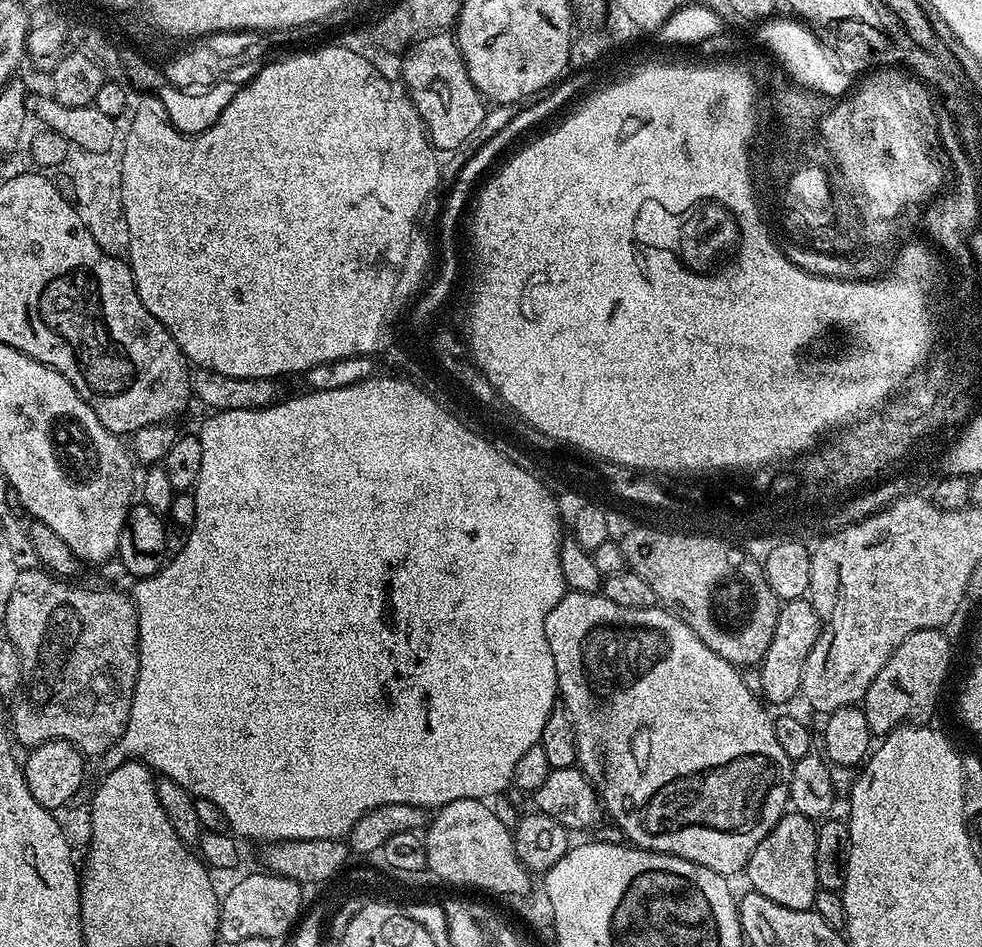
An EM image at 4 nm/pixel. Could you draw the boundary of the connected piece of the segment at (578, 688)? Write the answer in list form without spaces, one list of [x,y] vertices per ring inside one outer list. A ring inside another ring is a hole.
[[[568,590],[558,606],[546,614],[545,628],[550,654],[554,654],[558,696],[564,711],[572,719],[572,729],[576,735],[576,764],[595,788],[607,819],[621,828],[623,839],[629,845],[647,848],[649,852],[665,852],[668,856],[706,866],[725,878],[732,878],[735,872],[743,873],[758,842],[762,842],[762,838],[766,838],[766,834],[770,834],[772,827],[789,811],[788,795],[794,762],[778,743],[773,717],[768,717],[769,709],[759,695],[746,688],[741,669],[714,654],[714,650],[710,650],[710,646],[706,646],[706,642],[702,642],[702,638],[698,638],[698,634],[694,634],[686,622],[673,616],[663,606],[621,609],[602,594]]]

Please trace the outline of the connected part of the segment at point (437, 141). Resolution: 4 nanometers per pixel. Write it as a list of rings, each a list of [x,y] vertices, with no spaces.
[[[447,31],[425,36],[403,53],[402,83],[435,147],[454,148],[461,145],[485,114],[486,101],[474,82],[470,82],[455,35]]]

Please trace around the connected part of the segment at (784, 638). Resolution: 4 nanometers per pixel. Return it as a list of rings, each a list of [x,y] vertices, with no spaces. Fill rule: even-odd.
[[[807,599],[789,600],[779,605],[770,644],[758,665],[762,680],[760,696],[769,705],[784,706],[788,700],[795,698],[800,692],[804,663],[814,642],[820,636],[820,626],[820,618]]]

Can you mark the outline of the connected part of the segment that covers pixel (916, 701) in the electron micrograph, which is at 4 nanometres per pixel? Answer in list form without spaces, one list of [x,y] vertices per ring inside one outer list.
[[[938,628],[918,630],[902,642],[890,654],[886,666],[878,670],[878,678],[870,682],[866,690],[862,707],[866,722],[873,734],[887,734],[893,728],[909,722],[928,722],[936,703],[940,700],[940,691],[944,688],[944,679],[948,676],[948,667],[952,664],[952,644]]]

